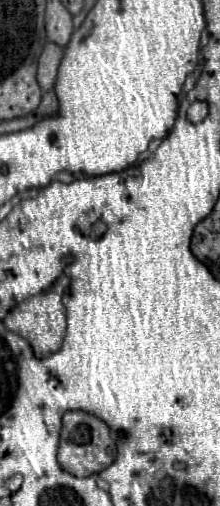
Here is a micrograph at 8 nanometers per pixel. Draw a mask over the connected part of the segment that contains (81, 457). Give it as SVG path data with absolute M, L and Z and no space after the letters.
M67 412L63 416L63 428L61 428L61 440L59 440L59 454L57 460L61 468L73 476L93 476L105 470L115 460L117 448L115 440L111 438L109 426L87 412Z

